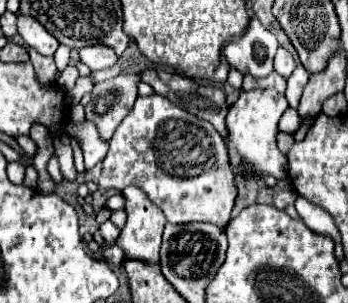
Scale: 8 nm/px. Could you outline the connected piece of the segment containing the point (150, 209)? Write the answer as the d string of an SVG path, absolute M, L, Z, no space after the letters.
M128 186L122 190L122 196L126 198L128 222L122 228L116 246L124 250L126 258L156 264L166 218L140 188Z

